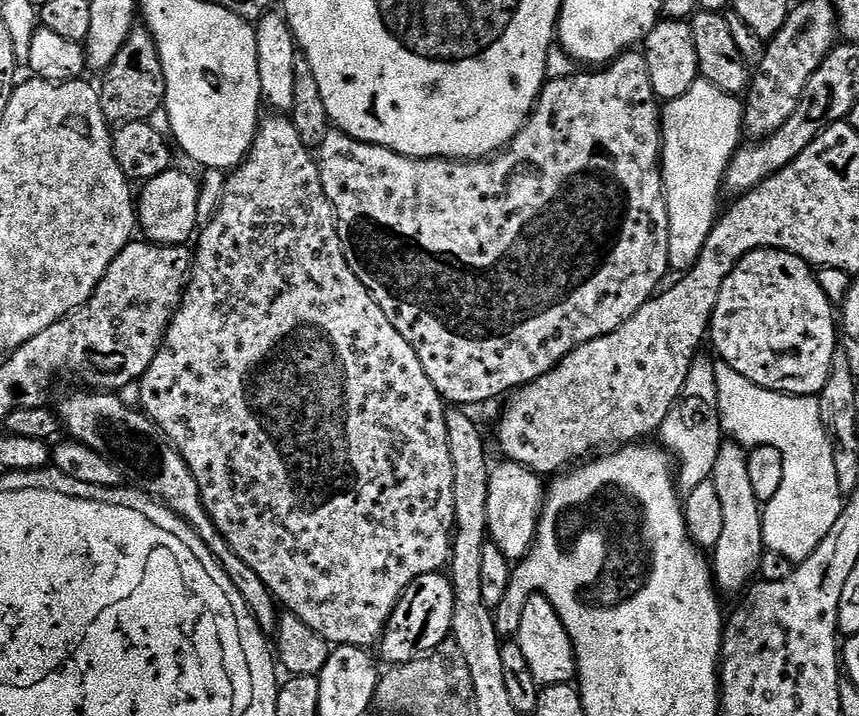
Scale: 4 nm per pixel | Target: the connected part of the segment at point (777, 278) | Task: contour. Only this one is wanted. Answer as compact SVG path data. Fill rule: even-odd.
M759 248L746 254L722 282L718 306L714 306L712 314L710 344L712 340L723 363L766 390L784 392L788 396L819 397L832 373L832 361L838 355L836 332L838 336L834 306L826 294L822 294L816 272L808 263L801 256L783 252L781 248Z

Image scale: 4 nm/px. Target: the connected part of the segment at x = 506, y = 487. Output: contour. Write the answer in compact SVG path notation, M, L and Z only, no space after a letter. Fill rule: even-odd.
M503 462L491 469L489 474L489 494L486 498L486 518L491 543L506 554L509 562L519 562L528 555L536 540L540 521L540 511L544 509L546 495L541 477L529 470L524 464Z

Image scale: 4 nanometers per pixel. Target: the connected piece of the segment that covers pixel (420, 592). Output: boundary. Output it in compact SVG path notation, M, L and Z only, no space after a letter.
M443 571L422 574L406 586L396 609L390 614L378 645L379 659L384 659L388 666L414 662L414 658L424 656L451 637L453 622L454 586L451 579Z

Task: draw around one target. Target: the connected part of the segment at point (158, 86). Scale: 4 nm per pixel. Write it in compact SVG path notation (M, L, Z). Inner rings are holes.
M133 27L122 50L118 50L118 58L114 58L112 65L104 69L102 79L104 81L99 81L98 84L100 105L104 117L113 125L119 126L139 120L149 121L156 110L164 107L166 78L162 70L158 46L147 27Z

